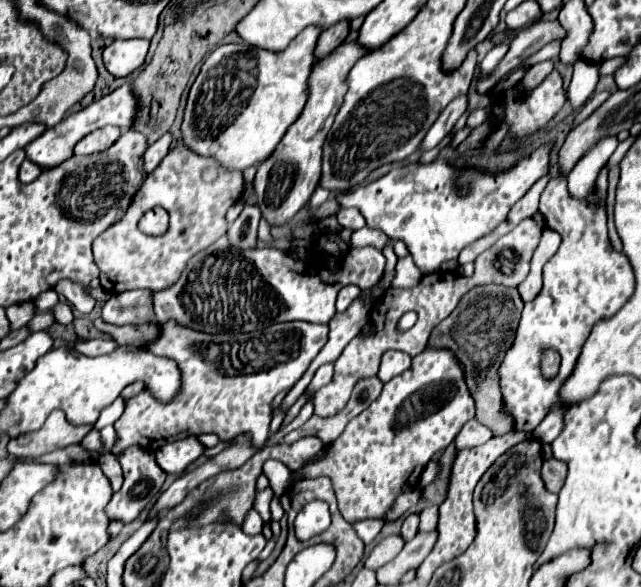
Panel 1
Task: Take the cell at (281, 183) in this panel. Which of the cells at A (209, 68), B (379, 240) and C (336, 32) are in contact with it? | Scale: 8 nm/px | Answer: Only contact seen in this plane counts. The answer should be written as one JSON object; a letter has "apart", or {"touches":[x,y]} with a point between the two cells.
{"A":{"touches":[295,118]},"B":"apart","C":{"touches":[328,53]}}

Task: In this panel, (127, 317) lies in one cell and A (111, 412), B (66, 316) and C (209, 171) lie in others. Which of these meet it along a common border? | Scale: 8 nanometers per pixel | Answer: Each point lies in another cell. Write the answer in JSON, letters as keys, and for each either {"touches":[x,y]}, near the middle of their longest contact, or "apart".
{"A":"apart","B":"apart","C":{"touches":[133,289]}}

